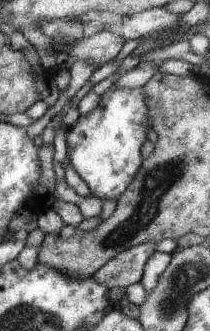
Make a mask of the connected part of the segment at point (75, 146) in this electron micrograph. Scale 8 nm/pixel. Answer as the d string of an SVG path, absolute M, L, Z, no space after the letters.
M141 87L107 88L99 99L93 110L79 116L65 130L66 155L71 167L87 185L91 196L103 201L116 201L141 165L139 149L146 140L150 119Z

